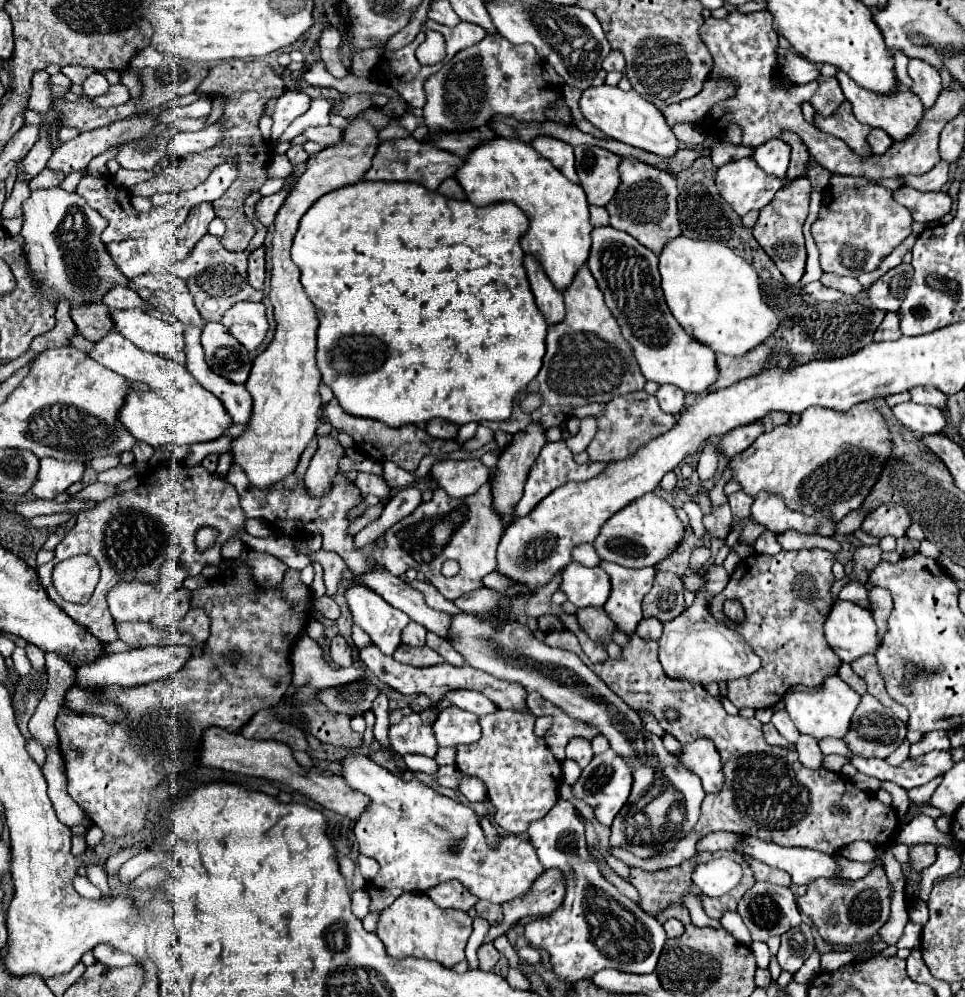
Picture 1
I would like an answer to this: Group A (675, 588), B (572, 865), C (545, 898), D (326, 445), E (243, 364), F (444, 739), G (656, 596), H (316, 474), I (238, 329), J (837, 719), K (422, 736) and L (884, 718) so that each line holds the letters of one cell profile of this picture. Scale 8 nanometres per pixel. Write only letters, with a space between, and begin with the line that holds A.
A G
B
C
D H
E
F
I
J
K
L

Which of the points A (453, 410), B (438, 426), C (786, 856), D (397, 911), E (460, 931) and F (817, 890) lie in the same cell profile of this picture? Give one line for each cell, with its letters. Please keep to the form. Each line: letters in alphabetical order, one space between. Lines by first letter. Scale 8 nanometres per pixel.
A
B
C
D E
F

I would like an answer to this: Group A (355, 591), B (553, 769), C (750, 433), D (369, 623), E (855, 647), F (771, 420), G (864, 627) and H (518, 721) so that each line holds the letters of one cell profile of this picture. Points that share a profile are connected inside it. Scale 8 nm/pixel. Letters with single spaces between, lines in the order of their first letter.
A D
B H
C
E G
F

